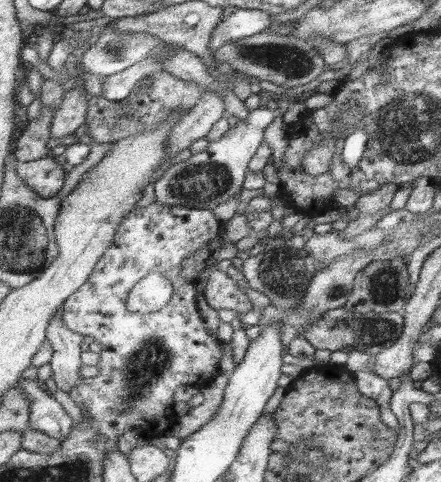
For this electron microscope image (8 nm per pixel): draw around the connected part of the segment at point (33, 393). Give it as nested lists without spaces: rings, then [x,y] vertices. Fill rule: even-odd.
[[[23,380],[19,389],[29,399],[29,427],[59,441],[66,439],[74,422],[61,404],[53,396],[41,390],[35,380]]]

